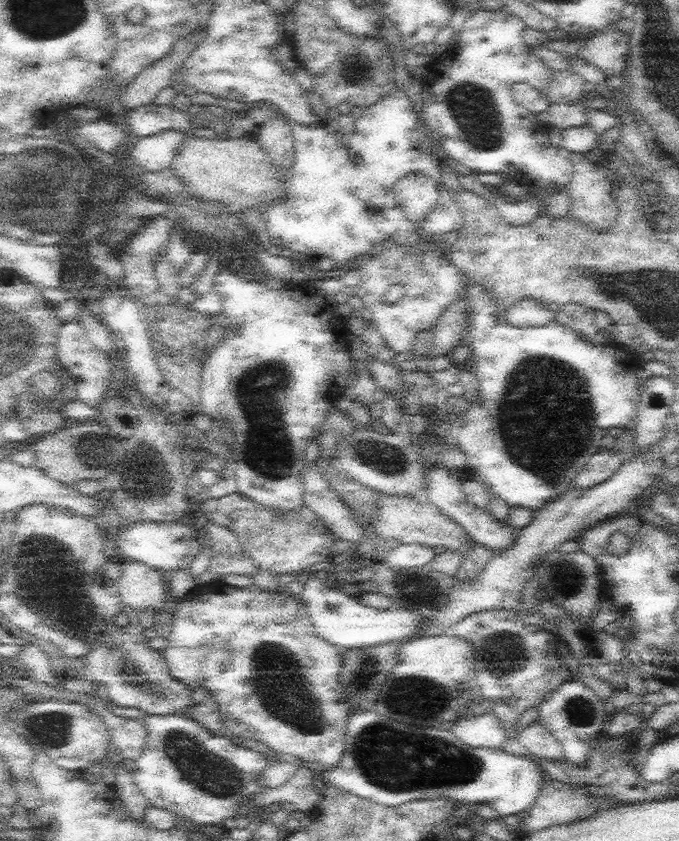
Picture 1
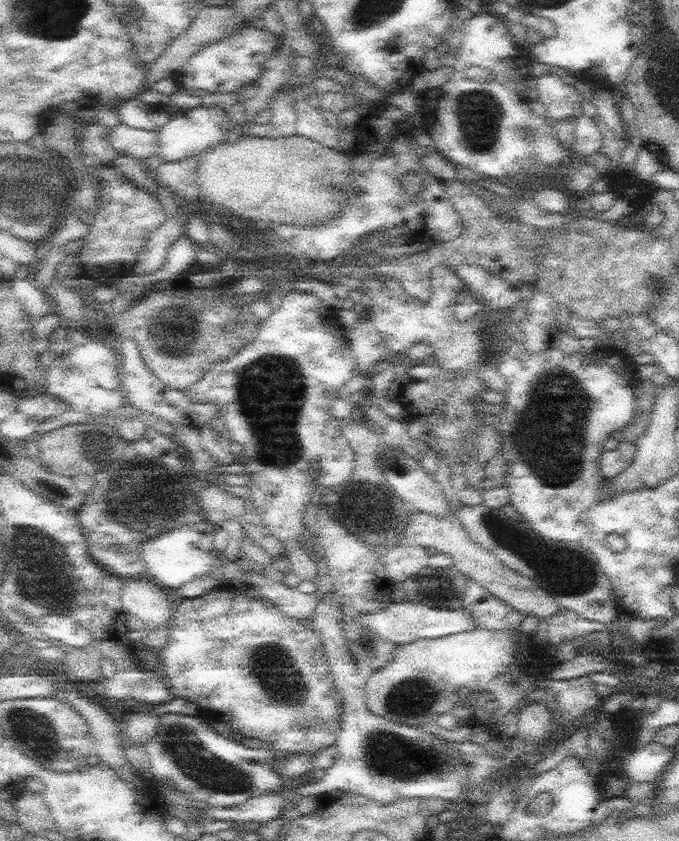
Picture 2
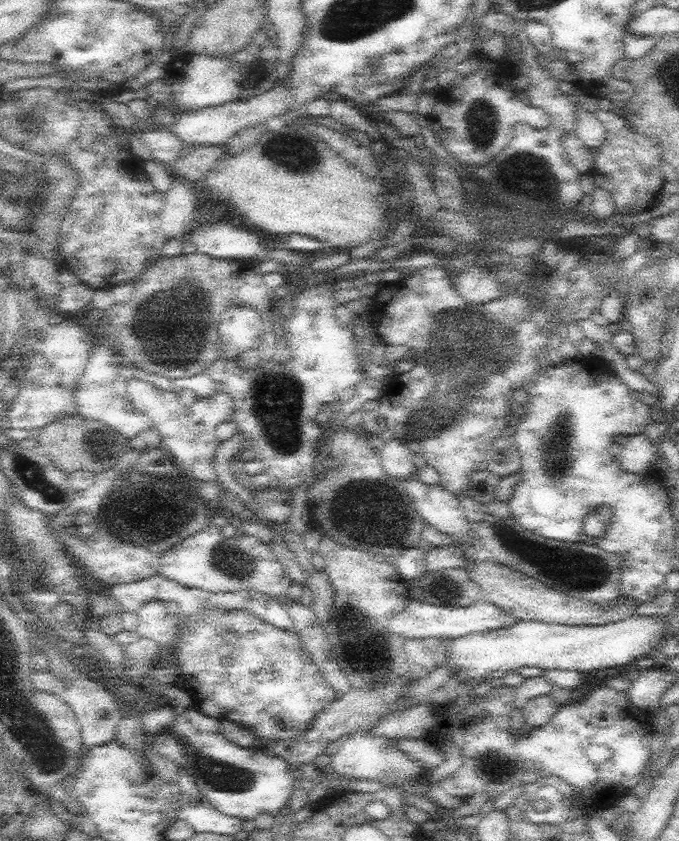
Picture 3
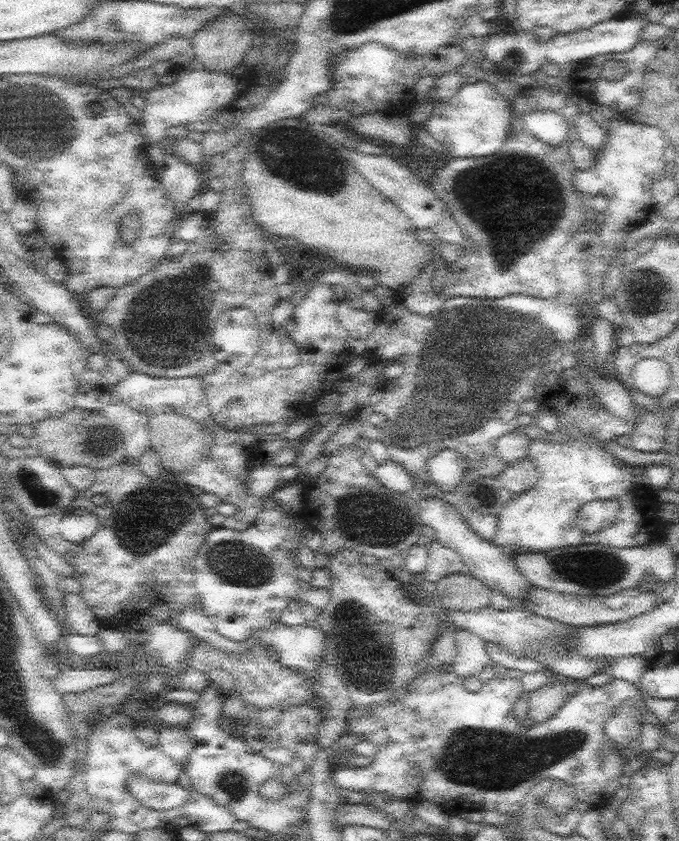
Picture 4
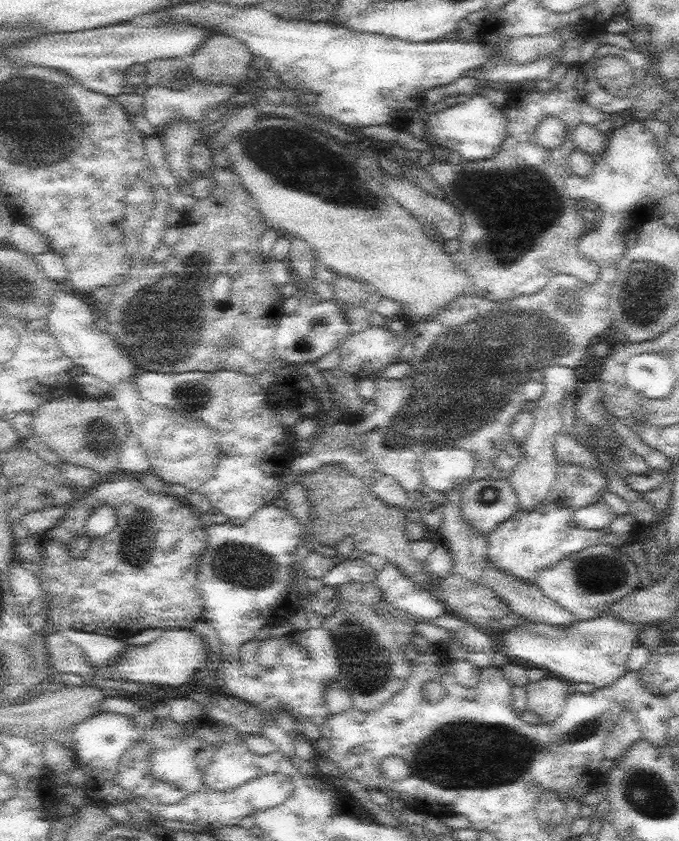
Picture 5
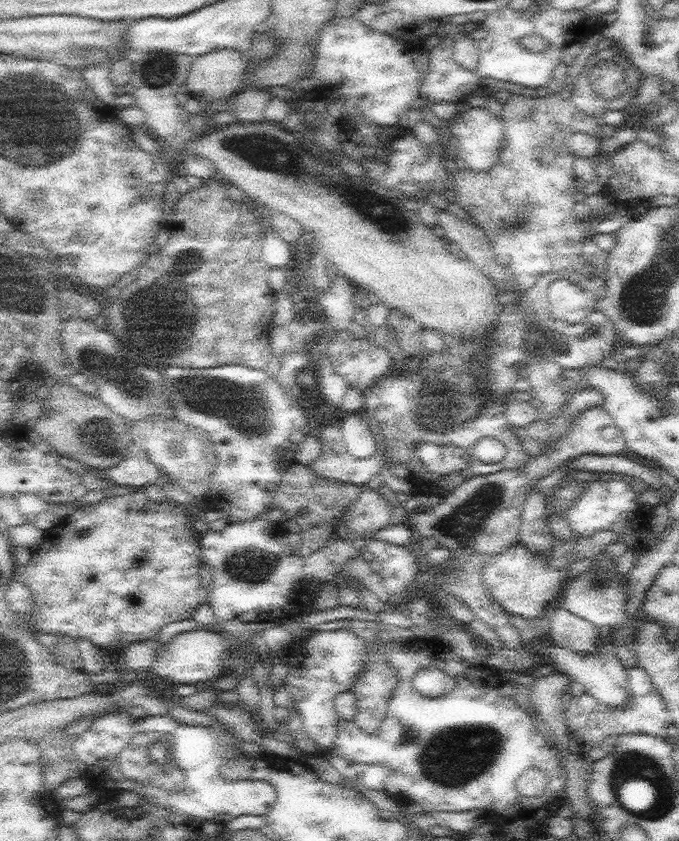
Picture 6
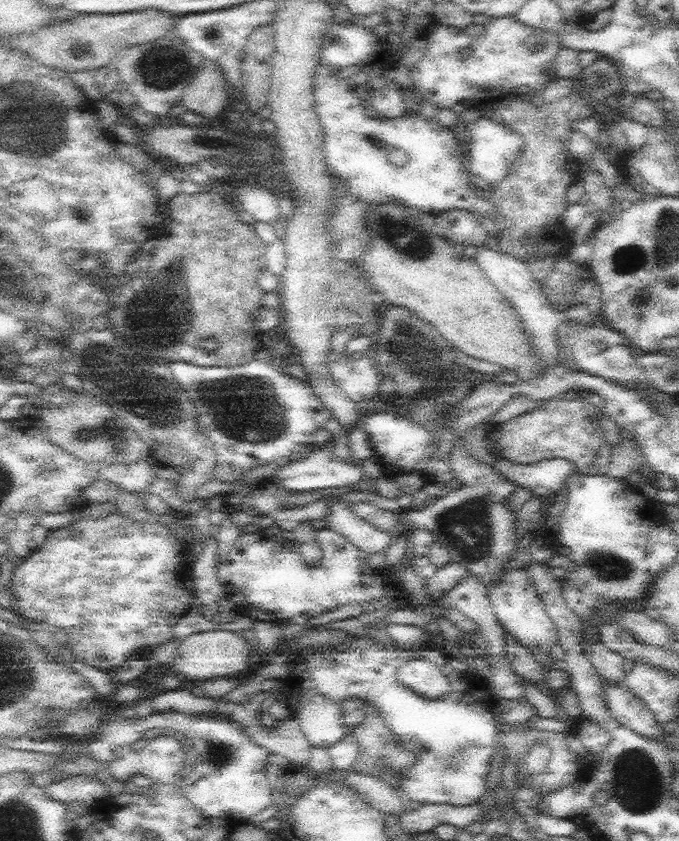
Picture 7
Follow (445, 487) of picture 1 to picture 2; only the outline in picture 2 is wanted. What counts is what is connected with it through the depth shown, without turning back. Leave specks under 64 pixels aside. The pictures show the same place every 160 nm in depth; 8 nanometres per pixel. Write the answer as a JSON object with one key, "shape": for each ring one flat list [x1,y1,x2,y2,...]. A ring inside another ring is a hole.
{"shape":[[484,504,461,506,456,513,452,510,451,512,458,516,464,528,478,544,496,554,500,562,506,564,511,570,534,580,536,584,547,590,548,594,551,594,563,608,574,610,580,617,602,624,610,624,619,620,620,612,616,604,611,580,608,575,602,572,597,556,589,548,581,547,575,542,550,540,548,537,534,532,526,521,508,517,501,509,492,509]]}

